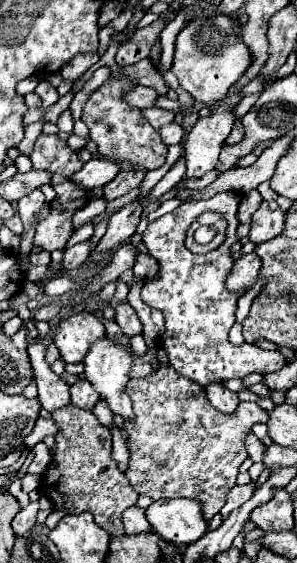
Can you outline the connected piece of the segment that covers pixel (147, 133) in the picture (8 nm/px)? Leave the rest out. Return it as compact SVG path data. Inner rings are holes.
M109 77L103 85L99 85L89 99L85 101L81 121L89 127L91 139L97 143L97 151L101 157L125 167L125 169L143 169L151 171L165 163L167 145L161 141L159 133L147 123L141 109L131 107L125 101L125 95L133 91L137 85L127 77Z

